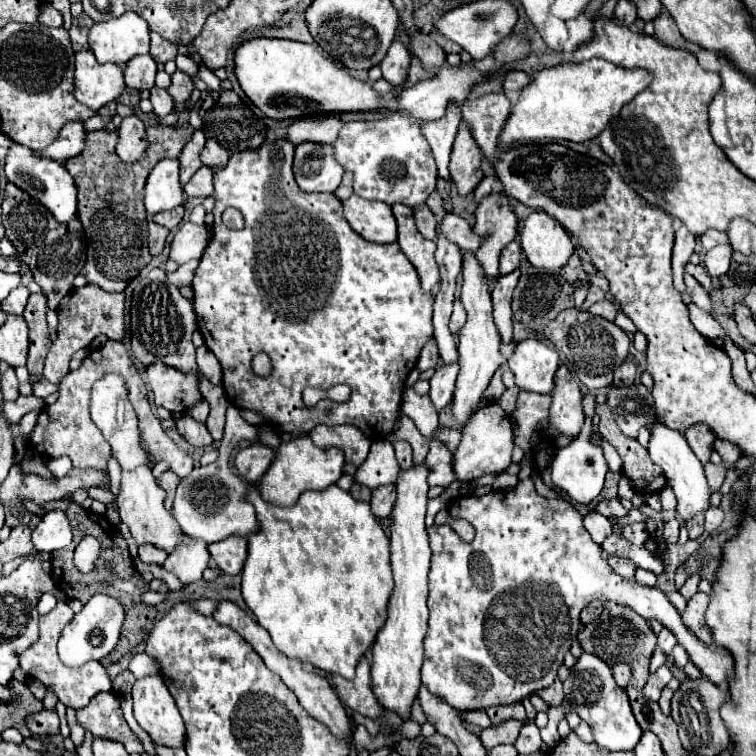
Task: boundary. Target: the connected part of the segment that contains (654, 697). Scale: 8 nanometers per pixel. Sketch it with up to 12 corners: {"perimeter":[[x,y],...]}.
{"perimeter":[[663,664],[645,684],[645,696],[658,701],[663,686],[673,678],[671,666]]}

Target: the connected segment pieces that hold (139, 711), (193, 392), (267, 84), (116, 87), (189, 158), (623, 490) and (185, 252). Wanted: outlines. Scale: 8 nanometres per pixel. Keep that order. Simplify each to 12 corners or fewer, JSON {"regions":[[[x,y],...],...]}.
{"regions":[[[161,674],[135,680],[133,714],[155,742],[183,746],[183,720]],[[147,368],[155,404],[185,412],[201,398],[189,374]],[[249,40],[235,74],[275,120],[379,112],[383,96],[303,42]],[[77,52],[75,98],[99,110],[125,90],[123,70]],[[195,130],[181,152],[181,184],[201,168],[205,134]],[[627,474],[619,480],[619,498],[631,500],[635,496]],[[185,222],[173,236],[169,258],[201,258],[207,226]]]}

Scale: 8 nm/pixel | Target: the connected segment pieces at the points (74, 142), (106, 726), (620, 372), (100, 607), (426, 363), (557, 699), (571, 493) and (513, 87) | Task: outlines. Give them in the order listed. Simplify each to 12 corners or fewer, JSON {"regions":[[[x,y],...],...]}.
{"regions":[[[67,122],[55,142],[37,154],[67,162],[85,146],[81,122]],[[97,694],[77,722],[99,738],[143,752],[117,694]],[[633,362],[615,372],[615,386],[631,386],[637,374]],[[95,594],[59,636],[59,658],[83,666],[119,640],[123,606]],[[433,340],[423,346],[417,368],[431,370],[437,366],[437,344]],[[557,678],[549,688],[539,690],[549,706],[565,700],[563,684]],[[591,420],[551,462],[555,488],[579,504],[599,496],[603,450]],[[509,70],[503,76],[503,90],[517,92],[529,84],[525,72]]]}

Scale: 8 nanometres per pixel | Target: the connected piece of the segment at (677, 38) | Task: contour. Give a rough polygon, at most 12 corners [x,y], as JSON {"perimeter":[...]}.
{"perimeter":[[667,10],[655,18],[655,36],[663,44],[693,54],[701,50],[685,40]]}

